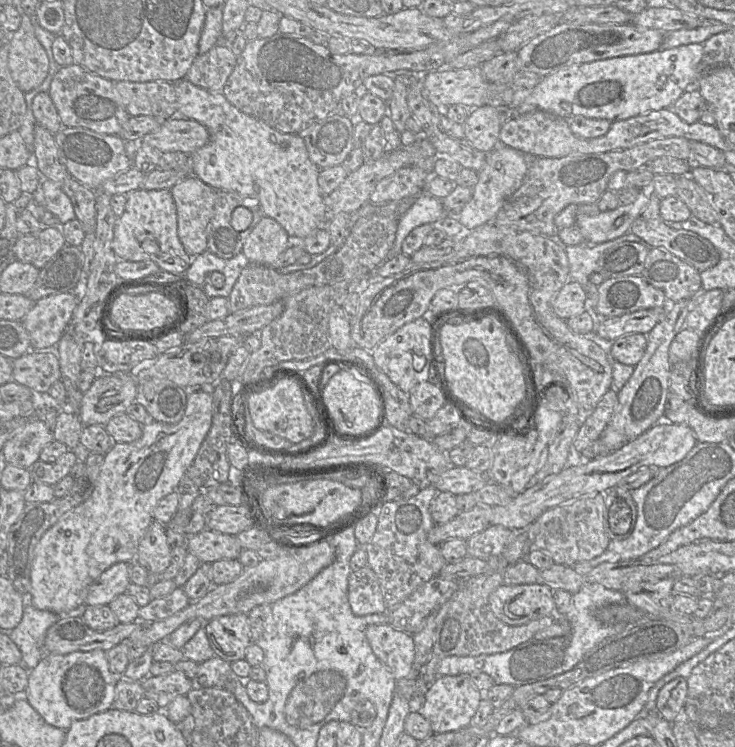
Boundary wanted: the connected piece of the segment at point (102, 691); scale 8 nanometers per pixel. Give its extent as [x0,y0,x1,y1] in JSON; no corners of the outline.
[21,651,118,730]

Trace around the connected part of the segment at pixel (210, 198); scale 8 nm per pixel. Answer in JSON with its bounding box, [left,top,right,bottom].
[170,175,218,256]

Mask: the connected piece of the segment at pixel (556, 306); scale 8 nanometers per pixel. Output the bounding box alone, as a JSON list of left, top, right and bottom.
[553,279,588,319]

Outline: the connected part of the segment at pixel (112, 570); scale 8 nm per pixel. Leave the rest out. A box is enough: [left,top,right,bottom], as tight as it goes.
[85,562,132,606]

